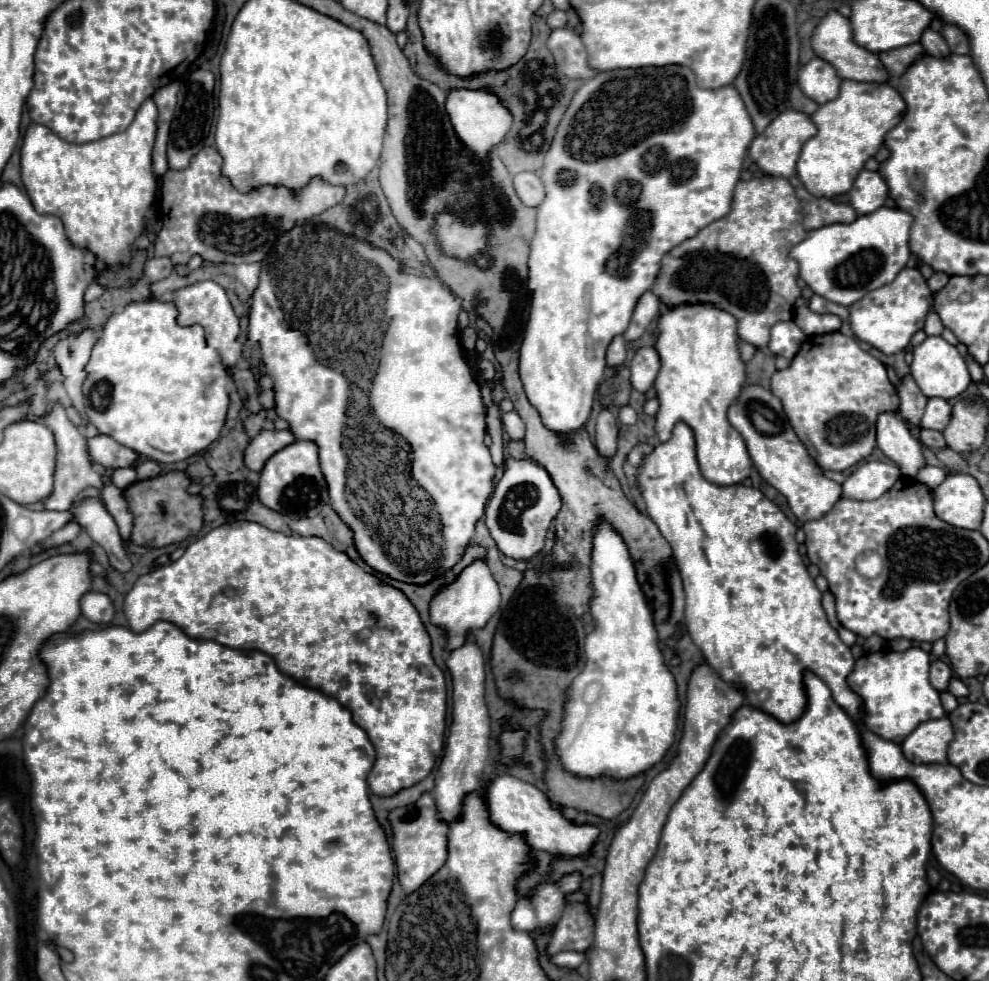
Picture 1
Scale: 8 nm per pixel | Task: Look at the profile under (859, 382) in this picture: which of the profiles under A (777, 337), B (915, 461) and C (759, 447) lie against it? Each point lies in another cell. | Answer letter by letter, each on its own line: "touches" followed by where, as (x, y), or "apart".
A: touches (798, 350)
B: touches (876, 425)
C: touches (794, 430)

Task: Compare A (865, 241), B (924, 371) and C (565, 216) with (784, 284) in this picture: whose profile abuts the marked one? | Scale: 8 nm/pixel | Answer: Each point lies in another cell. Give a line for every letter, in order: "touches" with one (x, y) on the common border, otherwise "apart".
A: touches (794, 258)
B: apart
C: touches (695, 234)

